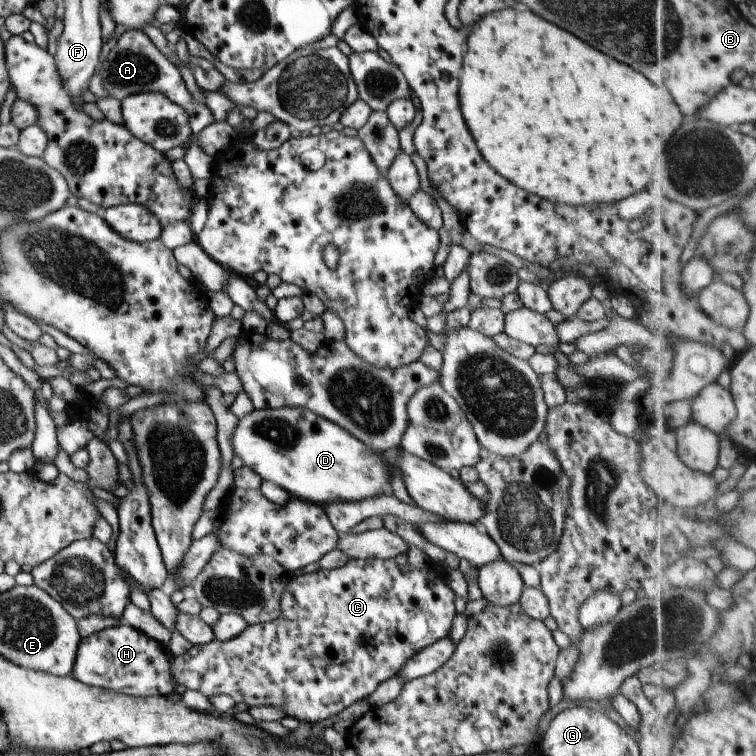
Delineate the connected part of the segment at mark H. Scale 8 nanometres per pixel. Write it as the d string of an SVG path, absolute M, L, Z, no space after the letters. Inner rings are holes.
M118 624L82 638L72 669L72 676L88 686L122 692L128 696L172 695L178 682L172 678L172 660L168 648L136 628Z

